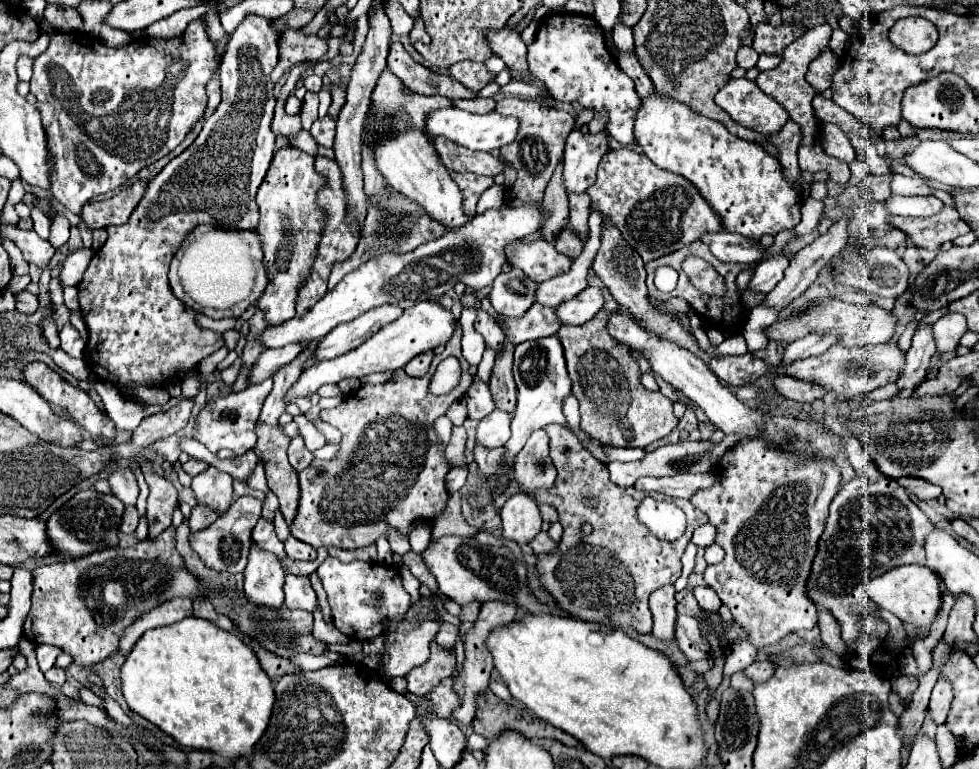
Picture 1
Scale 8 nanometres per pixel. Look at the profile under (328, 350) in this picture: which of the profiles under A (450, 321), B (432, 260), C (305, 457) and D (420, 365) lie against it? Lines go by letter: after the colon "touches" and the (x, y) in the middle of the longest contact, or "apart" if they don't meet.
A: touches (363, 341)
B: touches (359, 315)
C: apart
D: apart

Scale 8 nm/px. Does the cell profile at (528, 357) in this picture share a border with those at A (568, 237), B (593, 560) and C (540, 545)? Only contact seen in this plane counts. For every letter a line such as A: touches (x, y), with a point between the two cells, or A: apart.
A: apart
B: touches (555, 423)
C: apart

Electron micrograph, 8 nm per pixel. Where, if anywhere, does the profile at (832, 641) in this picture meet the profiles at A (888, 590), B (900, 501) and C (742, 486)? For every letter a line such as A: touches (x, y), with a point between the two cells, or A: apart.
A: apart
B: touches (836, 621)
C: touches (817, 617)

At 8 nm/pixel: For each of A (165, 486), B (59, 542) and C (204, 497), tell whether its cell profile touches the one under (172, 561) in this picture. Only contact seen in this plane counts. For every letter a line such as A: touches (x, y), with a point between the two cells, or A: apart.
A: touches (160, 534)
B: touches (91, 553)
C: apart

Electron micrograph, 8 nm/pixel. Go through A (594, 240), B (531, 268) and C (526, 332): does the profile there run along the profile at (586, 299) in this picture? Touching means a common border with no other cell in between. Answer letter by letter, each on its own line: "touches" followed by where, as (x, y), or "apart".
A: touches (573, 297)
B: apart
C: touches (558, 317)

